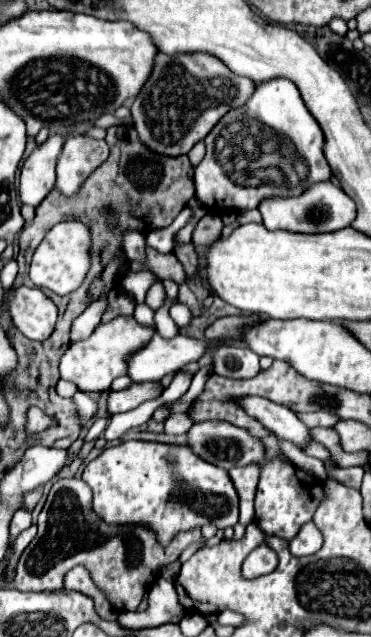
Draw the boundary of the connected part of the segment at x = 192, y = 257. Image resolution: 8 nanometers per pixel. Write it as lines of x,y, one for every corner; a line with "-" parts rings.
188,242
188,244
174,244
174,254
178,256
178,260
184,264
184,270
190,278
196,276
198,272
198,254
194,250
194,244

